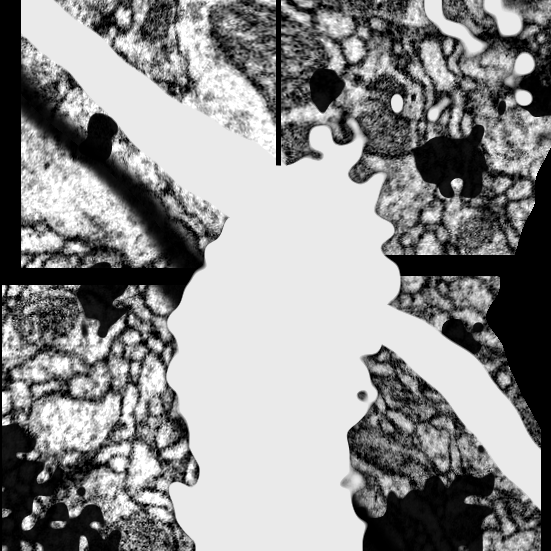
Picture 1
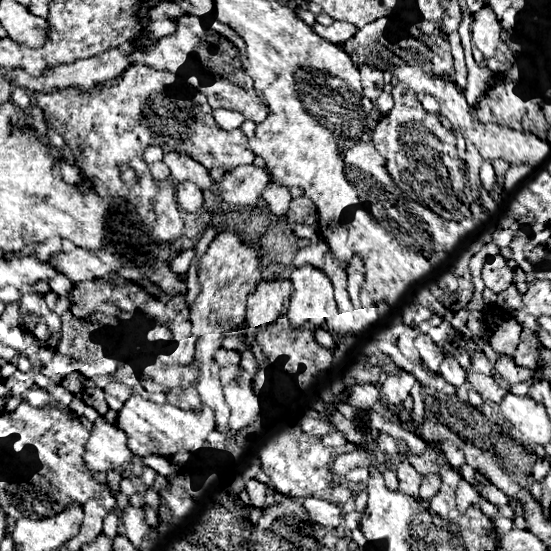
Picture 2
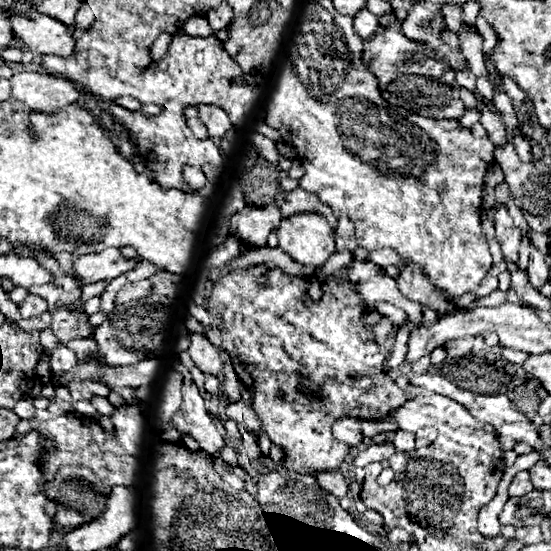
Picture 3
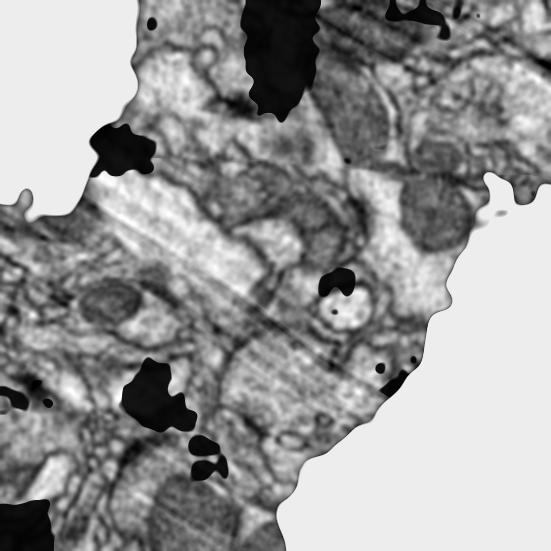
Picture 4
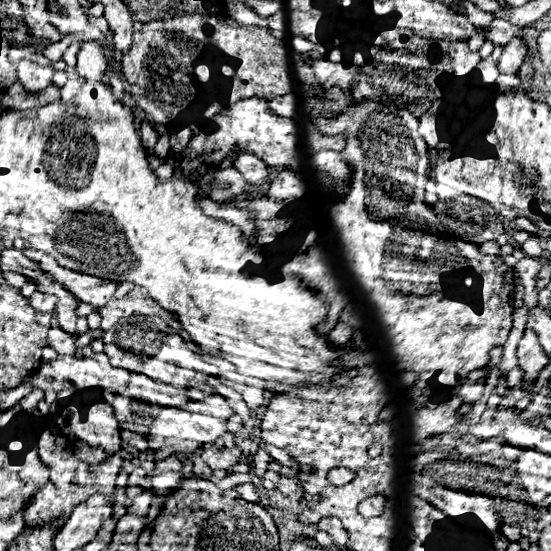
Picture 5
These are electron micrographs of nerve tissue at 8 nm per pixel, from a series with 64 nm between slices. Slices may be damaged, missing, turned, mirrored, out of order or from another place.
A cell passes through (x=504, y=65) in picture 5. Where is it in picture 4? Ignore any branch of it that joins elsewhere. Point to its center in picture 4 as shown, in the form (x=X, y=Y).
(x=501, y=15)

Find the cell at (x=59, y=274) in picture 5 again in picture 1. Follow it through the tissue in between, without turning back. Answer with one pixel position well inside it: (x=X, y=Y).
(x=29, y=241)

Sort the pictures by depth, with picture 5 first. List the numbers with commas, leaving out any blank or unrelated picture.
5, 4, 3, 1, 2

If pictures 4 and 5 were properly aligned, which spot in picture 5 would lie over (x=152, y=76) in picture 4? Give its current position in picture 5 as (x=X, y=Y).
(x=228, y=124)

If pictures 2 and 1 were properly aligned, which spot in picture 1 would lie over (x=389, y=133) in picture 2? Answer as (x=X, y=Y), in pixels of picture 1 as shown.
(x=353, y=83)

